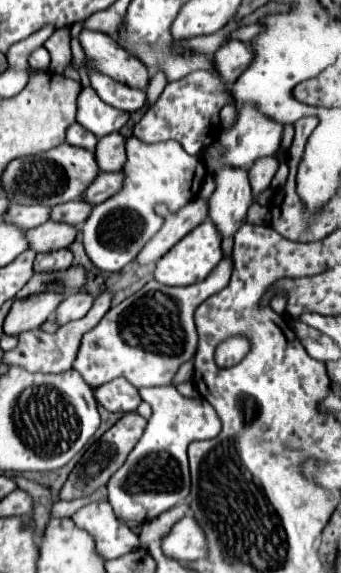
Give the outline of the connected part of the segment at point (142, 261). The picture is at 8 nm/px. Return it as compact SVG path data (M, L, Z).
M203 199L191 201L183 211L177 211L175 215L167 215L167 223L163 225L163 231L143 247L143 251L137 255L137 265L149 265L157 263L173 245L177 245L189 231L193 231L199 223L207 219L207 203Z

